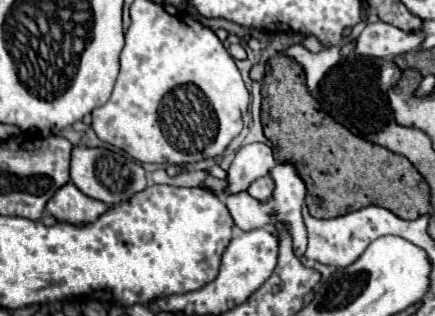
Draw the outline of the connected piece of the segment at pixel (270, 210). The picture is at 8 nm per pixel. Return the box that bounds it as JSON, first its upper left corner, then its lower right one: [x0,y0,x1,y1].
[223,161,308,257]

